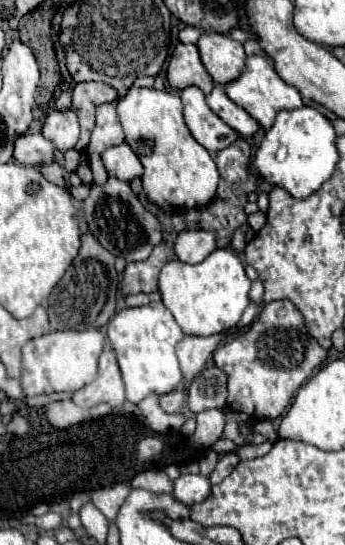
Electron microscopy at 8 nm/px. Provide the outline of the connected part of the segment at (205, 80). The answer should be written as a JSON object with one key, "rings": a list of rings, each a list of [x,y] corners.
{"rings":[[[178,44],[168,62],[168,84],[174,90],[184,90],[188,86],[198,86],[204,94],[210,94],[214,80],[202,66],[198,48],[194,44]]]}

